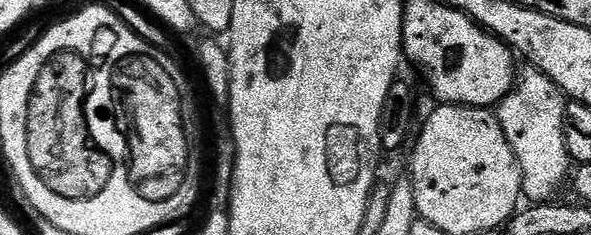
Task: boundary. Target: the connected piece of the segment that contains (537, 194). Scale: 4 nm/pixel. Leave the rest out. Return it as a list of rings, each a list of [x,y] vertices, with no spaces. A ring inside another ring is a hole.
[[[525,69],[519,75],[512,91],[500,101],[498,117],[502,132],[514,148],[514,156],[520,165],[524,181],[523,197],[529,203],[551,202],[557,197],[560,185],[570,178],[570,159],[564,139],[564,107],[566,99],[563,92],[550,81],[541,70]]]

